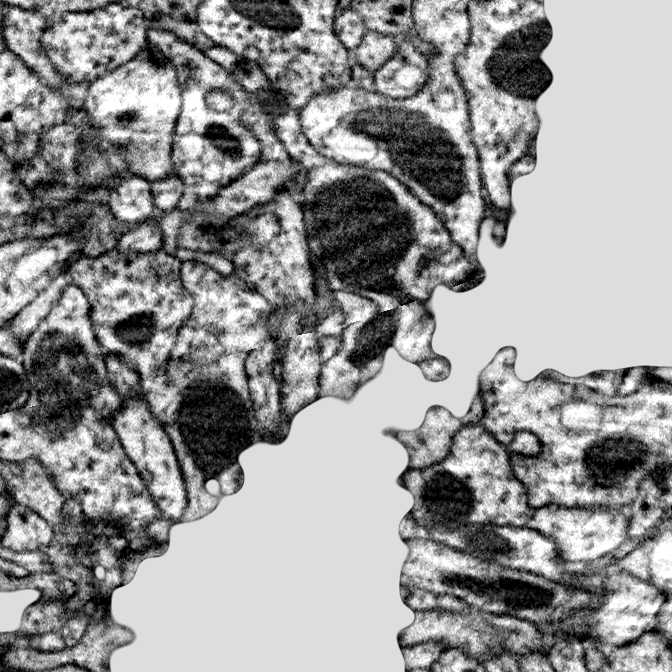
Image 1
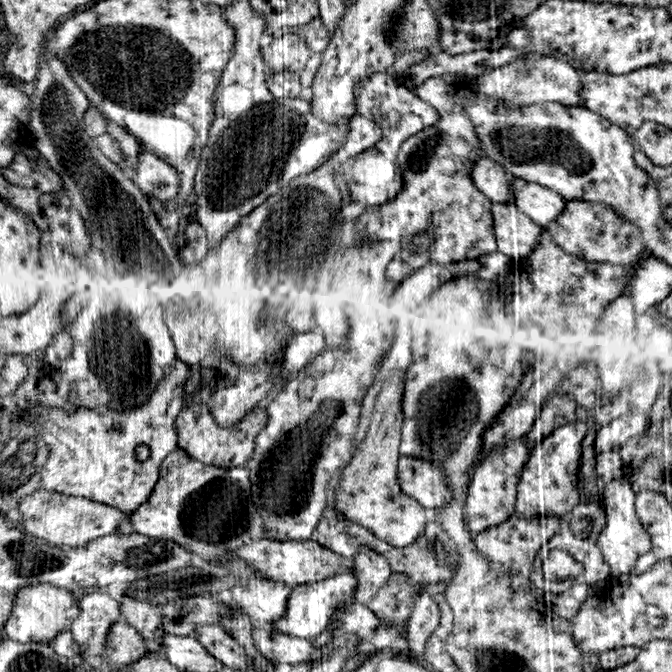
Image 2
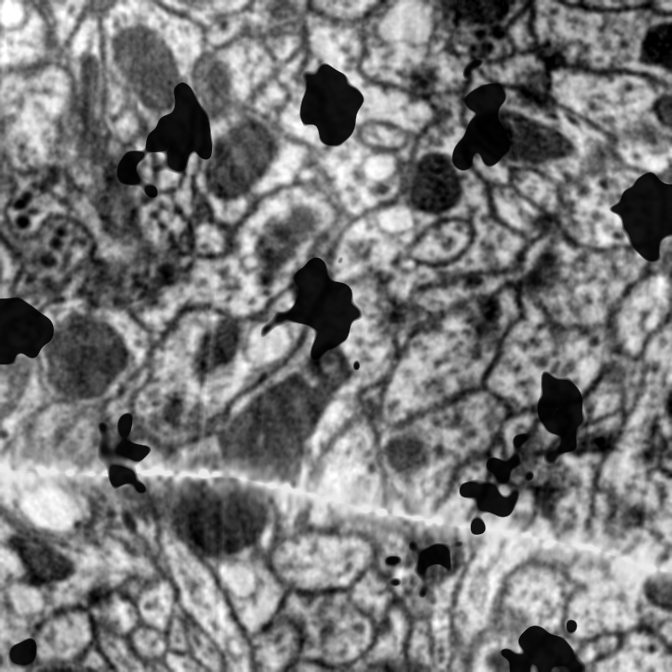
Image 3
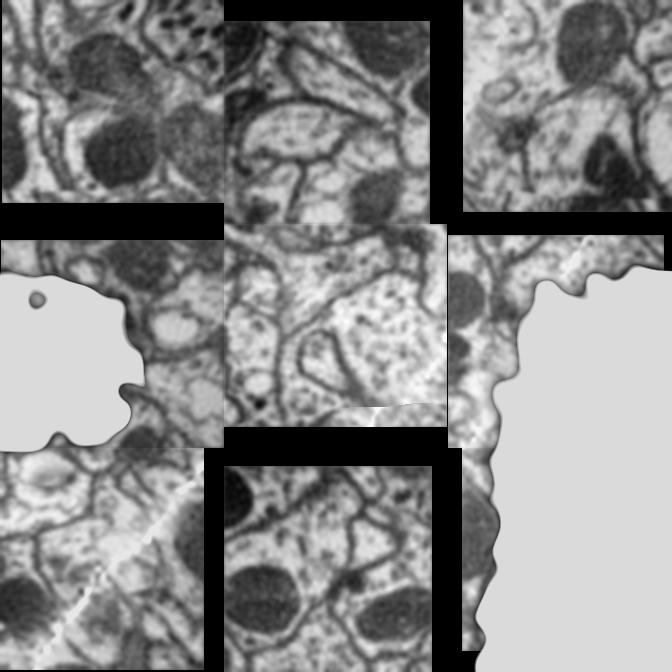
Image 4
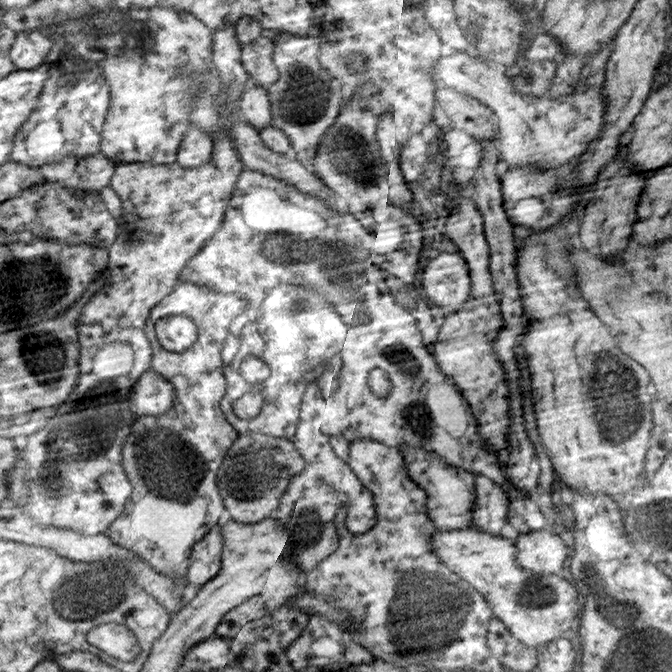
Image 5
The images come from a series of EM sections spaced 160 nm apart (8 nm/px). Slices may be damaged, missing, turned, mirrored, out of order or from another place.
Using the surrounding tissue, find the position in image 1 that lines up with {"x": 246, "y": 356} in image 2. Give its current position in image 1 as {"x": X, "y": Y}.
{"x": 414, "y": 346}

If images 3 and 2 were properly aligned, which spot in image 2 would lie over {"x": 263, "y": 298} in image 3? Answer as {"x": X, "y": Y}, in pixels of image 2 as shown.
{"x": 264, "y": 309}

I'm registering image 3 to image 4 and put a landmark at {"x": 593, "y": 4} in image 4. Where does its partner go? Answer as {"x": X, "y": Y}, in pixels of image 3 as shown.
{"x": 349, "y": 233}

